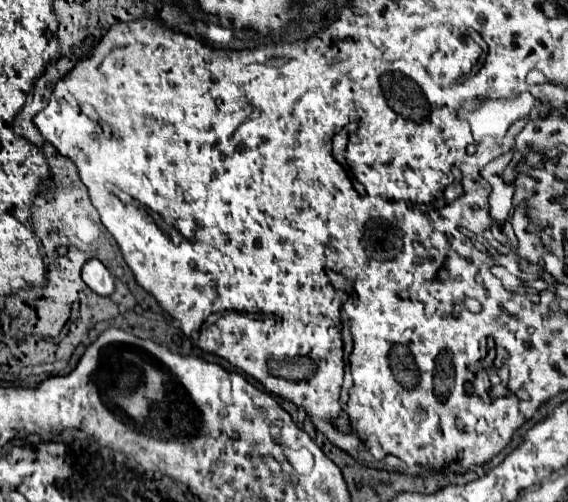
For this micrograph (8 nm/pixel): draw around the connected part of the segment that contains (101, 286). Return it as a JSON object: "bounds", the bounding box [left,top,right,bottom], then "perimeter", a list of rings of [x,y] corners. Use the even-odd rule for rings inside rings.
{"bounds":[82,260,114,296],"perimeter":[[[88,260],[82,268],[82,280],[98,296],[110,296],[114,292],[114,278],[100,260]]]}

